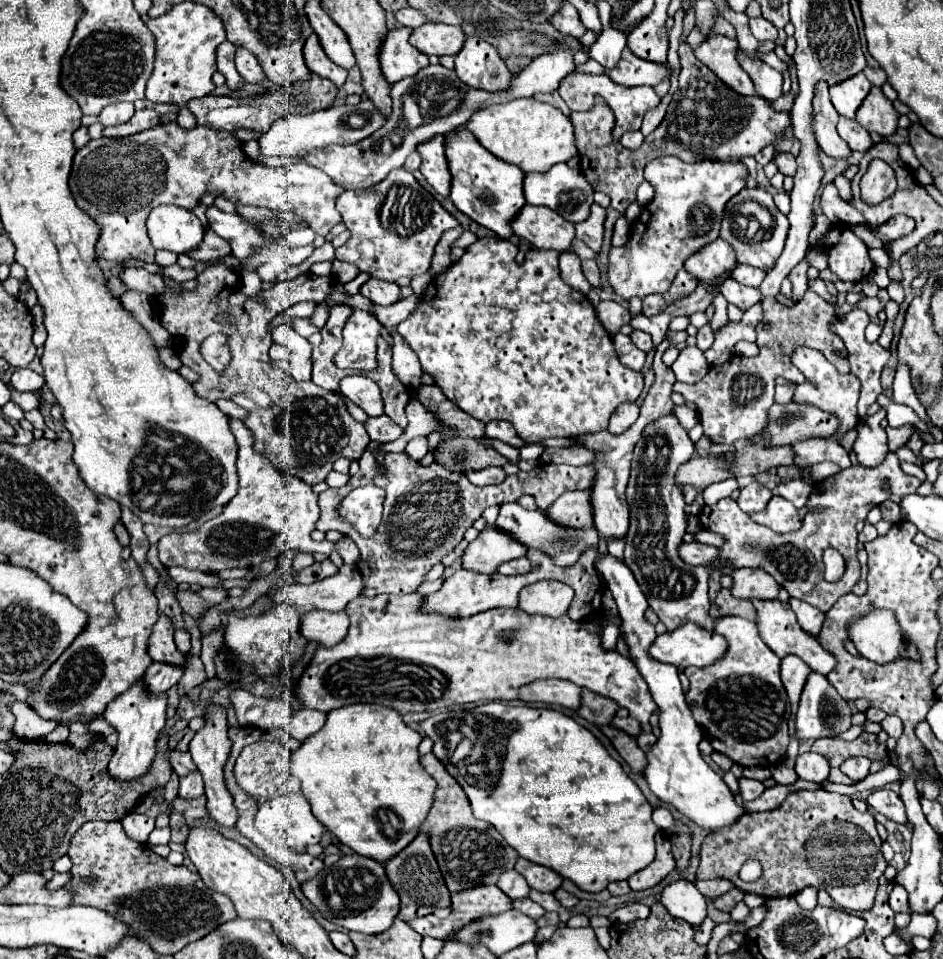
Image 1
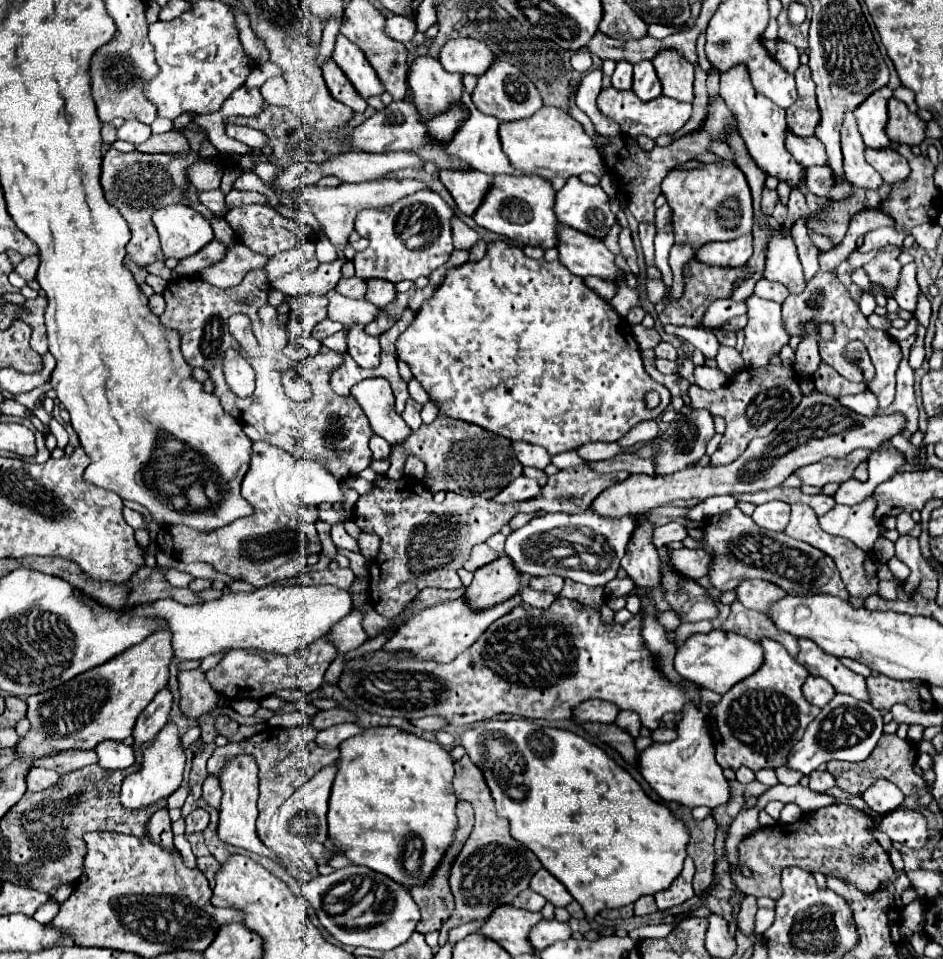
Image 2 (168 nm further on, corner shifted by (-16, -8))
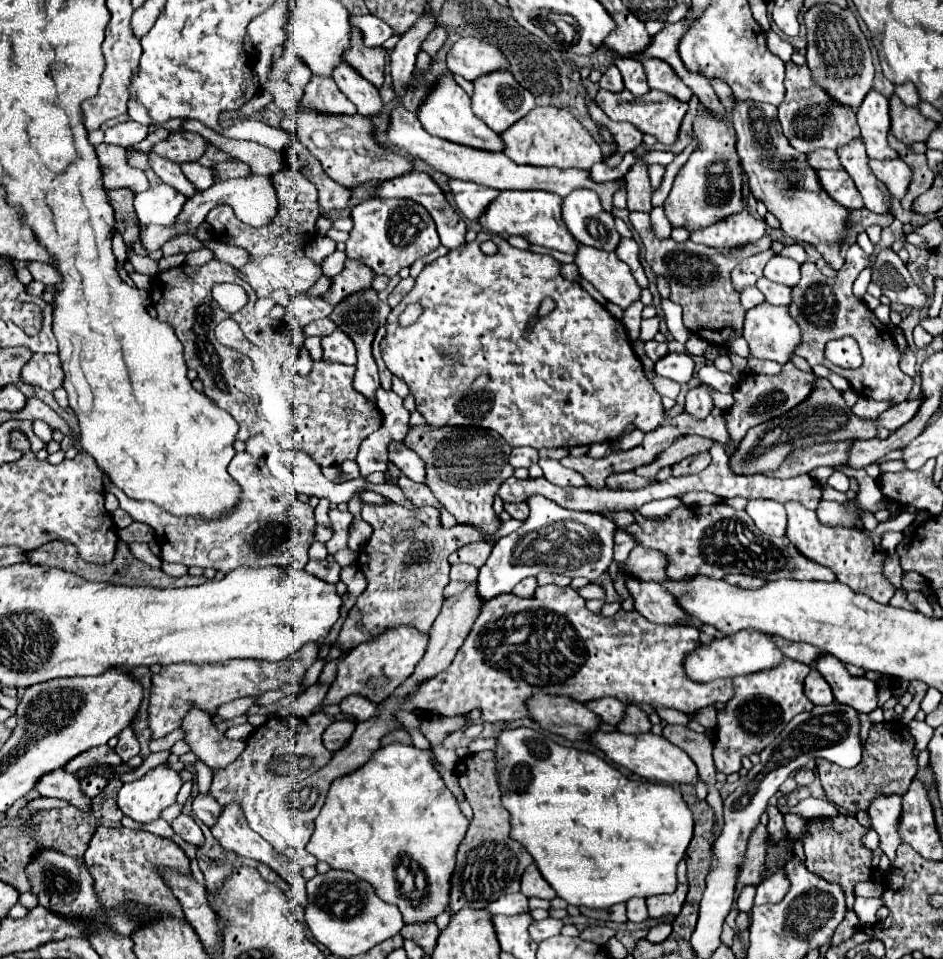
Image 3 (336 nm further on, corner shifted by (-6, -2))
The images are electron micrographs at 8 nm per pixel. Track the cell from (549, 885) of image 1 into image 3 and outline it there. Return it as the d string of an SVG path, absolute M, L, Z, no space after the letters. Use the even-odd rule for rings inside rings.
M532 864L526 868L524 876L522 876L522 888L520 892L524 896L536 896L536 898L544 898L544 900L552 900L556 896L556 892L552 890L552 886L542 878L540 870Z

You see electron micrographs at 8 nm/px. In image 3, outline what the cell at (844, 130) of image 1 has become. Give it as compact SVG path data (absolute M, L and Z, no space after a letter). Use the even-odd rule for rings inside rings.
M898 158L898 160L870 160L870 168L880 182L886 184L890 194L898 200L906 196L908 184L912 180L912 170Z

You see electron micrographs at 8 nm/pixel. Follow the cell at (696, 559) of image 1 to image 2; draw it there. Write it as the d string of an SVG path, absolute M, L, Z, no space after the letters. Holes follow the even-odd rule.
M690 548L672 550L672 566L676 566L680 574L698 580L708 576L708 570L712 566L712 556L706 550L690 550Z

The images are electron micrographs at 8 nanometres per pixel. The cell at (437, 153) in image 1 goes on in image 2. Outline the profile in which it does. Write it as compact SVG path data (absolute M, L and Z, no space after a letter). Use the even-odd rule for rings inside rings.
M470 168L470 170L444 170L440 172L440 180L446 190L452 194L460 212L472 216L476 206L480 206L480 198L484 198L486 186L492 186L492 176Z

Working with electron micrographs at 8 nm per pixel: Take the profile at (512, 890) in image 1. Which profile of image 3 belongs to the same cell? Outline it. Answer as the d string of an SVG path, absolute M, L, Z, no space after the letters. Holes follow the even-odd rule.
M516 892L516 894L506 894L506 896L500 896L496 902L488 904L488 910L492 914L524 914L528 912L528 898L522 896L522 892Z

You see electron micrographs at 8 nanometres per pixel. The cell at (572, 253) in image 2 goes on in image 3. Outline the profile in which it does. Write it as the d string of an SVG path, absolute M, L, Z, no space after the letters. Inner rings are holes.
M580 244L576 266L584 280L588 280L608 302L618 304L622 310L640 300L642 288L634 280L630 266L620 262L614 252L602 252Z

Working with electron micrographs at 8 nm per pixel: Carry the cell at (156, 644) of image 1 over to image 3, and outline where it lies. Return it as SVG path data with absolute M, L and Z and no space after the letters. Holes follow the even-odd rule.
M192 712L182 728L188 732L186 742L190 744L192 752L210 770L220 770L226 764L232 764L246 748L246 740L228 740L216 730L216 726L212 726L208 716L202 716L202 712Z

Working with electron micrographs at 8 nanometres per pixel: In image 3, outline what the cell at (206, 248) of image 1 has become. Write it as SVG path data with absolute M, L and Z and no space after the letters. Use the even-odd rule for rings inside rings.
M186 234L186 236L176 236L174 240L162 244L162 254L170 256L170 254L188 254L202 248L202 242L194 236L194 234Z

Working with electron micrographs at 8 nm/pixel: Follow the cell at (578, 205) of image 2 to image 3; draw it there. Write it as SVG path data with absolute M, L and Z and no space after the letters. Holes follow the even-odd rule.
M574 190L570 196L564 198L562 204L562 218L572 232L572 236L584 244L598 250L614 252L620 234L614 226L614 216L606 212L590 190Z

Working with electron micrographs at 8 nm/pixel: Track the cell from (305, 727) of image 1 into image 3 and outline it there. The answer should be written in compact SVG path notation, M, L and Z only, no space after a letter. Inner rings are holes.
M338 720L334 722L326 732L324 732L324 744L330 752L338 752L346 746L346 742L350 740L352 732L354 732L356 724L348 722L348 720Z

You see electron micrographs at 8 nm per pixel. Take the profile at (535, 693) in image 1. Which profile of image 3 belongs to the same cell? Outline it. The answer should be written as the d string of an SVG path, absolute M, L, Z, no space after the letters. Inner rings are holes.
M616 698L594 700L594 702L586 704L586 708L590 708L596 716L600 716L610 726L618 726L622 722L622 718L624 718L624 712L626 712L626 704L622 704Z

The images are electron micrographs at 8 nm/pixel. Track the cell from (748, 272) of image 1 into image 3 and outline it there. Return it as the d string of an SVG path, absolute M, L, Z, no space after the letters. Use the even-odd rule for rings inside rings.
M760 278L756 282L756 286L762 290L762 294L766 296L766 302L768 304L774 304L774 306L790 306L792 302L792 290L788 286L782 286L782 284L774 284L766 278Z

